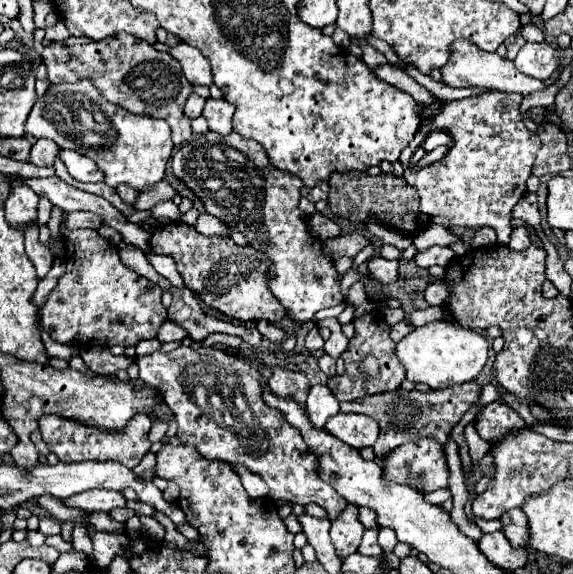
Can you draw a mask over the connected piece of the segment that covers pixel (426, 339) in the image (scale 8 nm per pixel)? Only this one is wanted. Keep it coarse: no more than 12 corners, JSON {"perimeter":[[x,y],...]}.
{"perimeter":[[445,320],[397,344],[411,382],[431,390],[475,380],[481,332]]}

